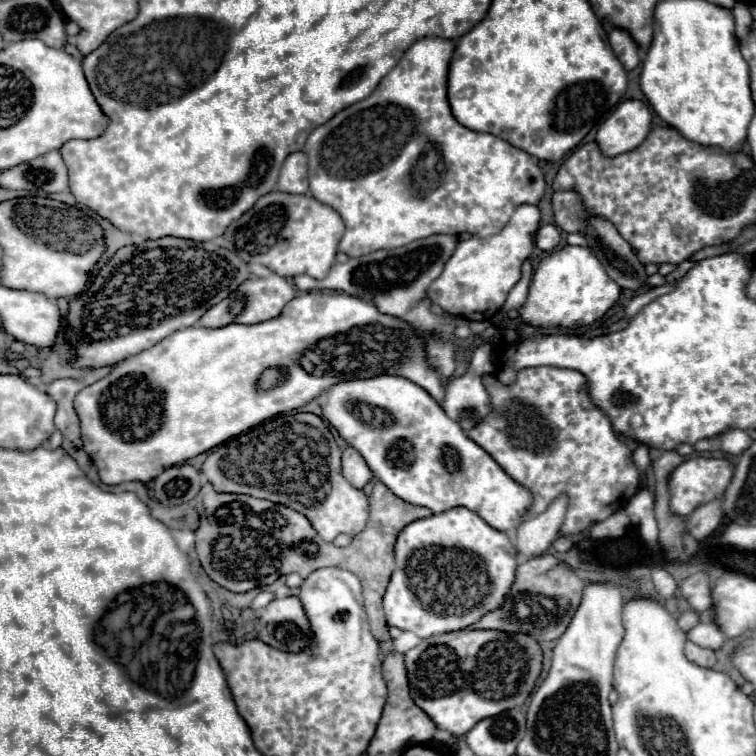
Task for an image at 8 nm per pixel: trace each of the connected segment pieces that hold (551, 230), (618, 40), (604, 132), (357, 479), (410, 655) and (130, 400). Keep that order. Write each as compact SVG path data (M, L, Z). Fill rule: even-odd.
M542 225L536 233L536 245L542 249L542 251L552 251L560 245L560 231L556 225Z
M612 29L610 35L608 35L608 39L610 39L610 45L612 45L616 57L624 63L624 67L628 71L634 69L640 63L640 59L642 59L640 53L642 51L636 45L636 41L630 37L628 31L624 31L624 29Z
M626 99L600 125L596 141L604 155L614 157L636 149L646 139L650 129L652 113L648 105L636 99Z
M350 445L342 453L342 473L358 489L362 489L372 479L372 471L366 465L364 457L354 447L350 447Z
M474 629L460 633L446 633L422 639L420 645L406 653L406 669L410 681L410 695L424 709L440 729L460 737L468 733L478 721L494 717L502 711L524 707L542 673L542 647L526 633L506 633L494 629Z
M308 291L296 295L278 317L264 323L224 325L218 329L180 329L154 347L124 359L104 379L84 387L76 395L74 407L82 425L84 449L90 457L96 457L102 483L116 485L134 479L148 483L164 469L180 465L278 413L288 413L308 405L314 397L328 391L336 383L370 379L384 373L410 379L428 391L438 403L440 397L444 397L440 375L428 365L426 359L426 341L418 337L406 321L380 313L374 303L360 297ZM268 367L280 367L286 371L286 379L264 391L258 387L258 379Z

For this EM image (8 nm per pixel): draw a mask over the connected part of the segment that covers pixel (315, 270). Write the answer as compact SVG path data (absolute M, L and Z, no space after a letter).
M272 191L256 201L238 221L224 233L224 247L236 251L244 261L260 263L282 277L306 273L314 279L324 279L334 265L338 243L344 235L342 217L312 195L292 195Z

